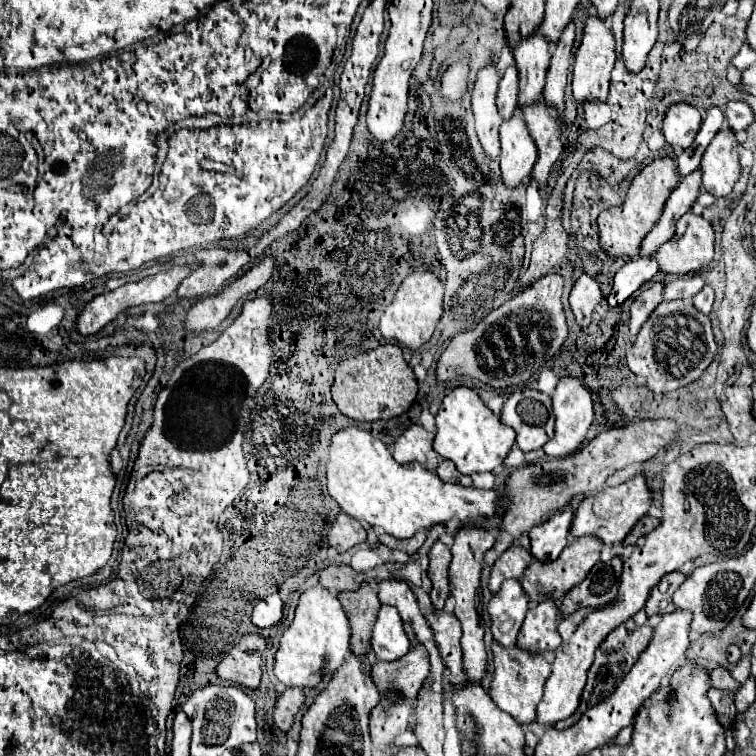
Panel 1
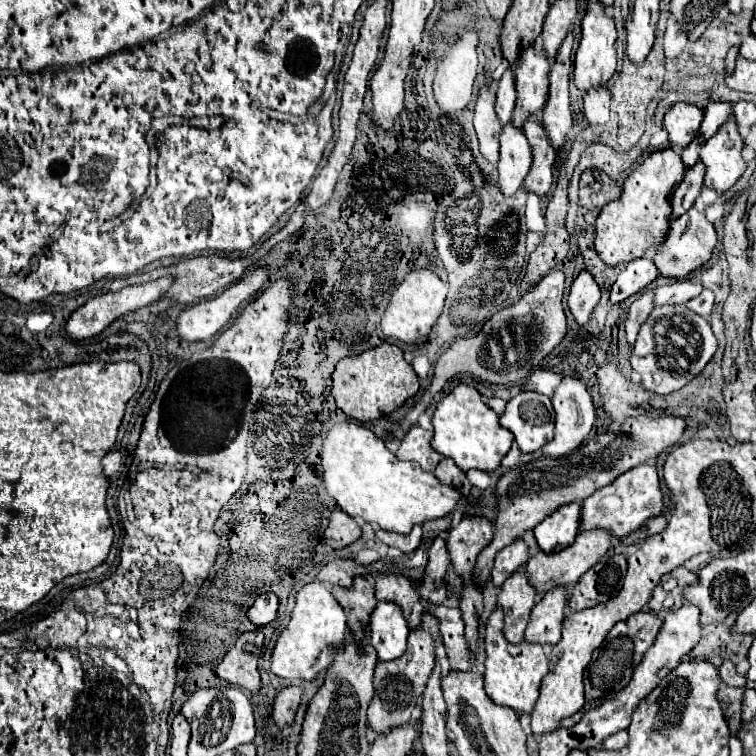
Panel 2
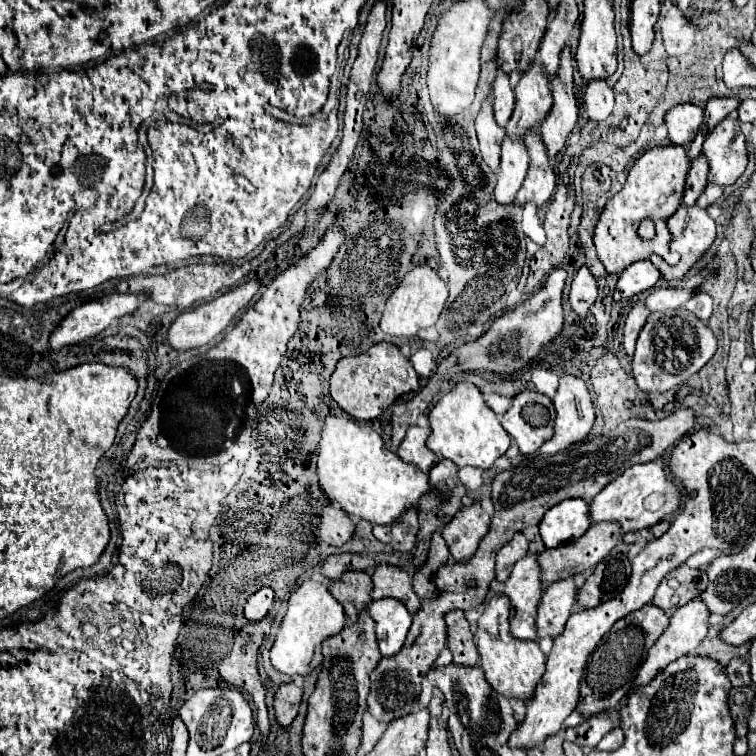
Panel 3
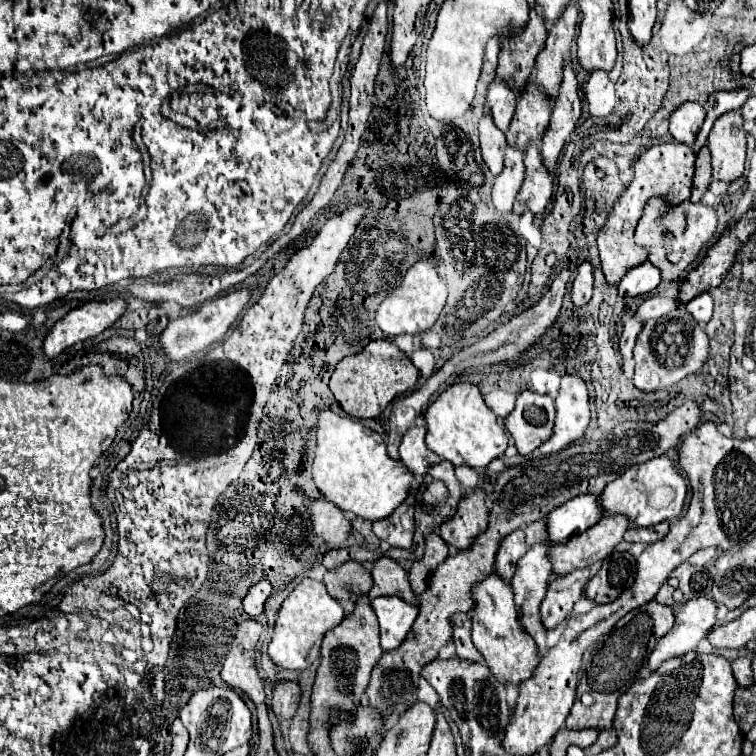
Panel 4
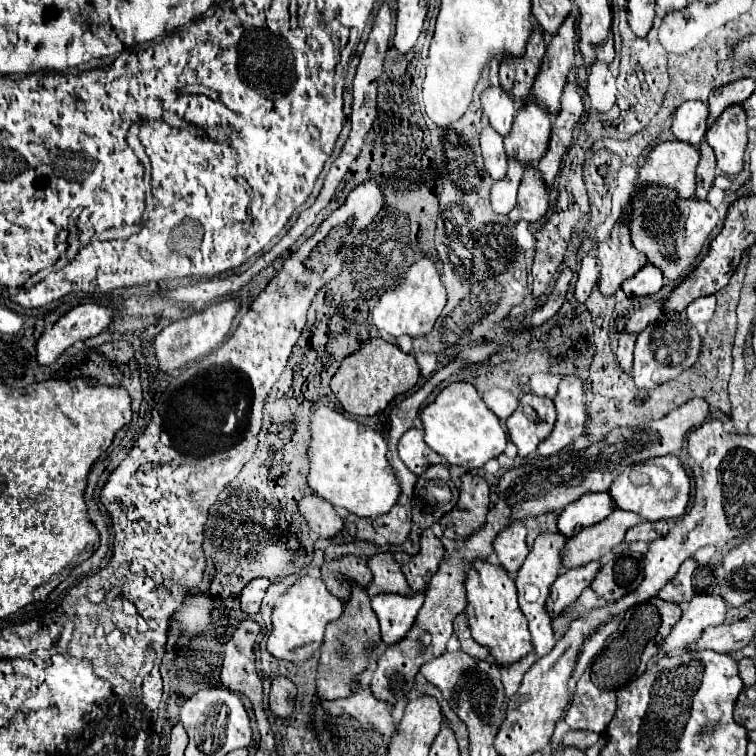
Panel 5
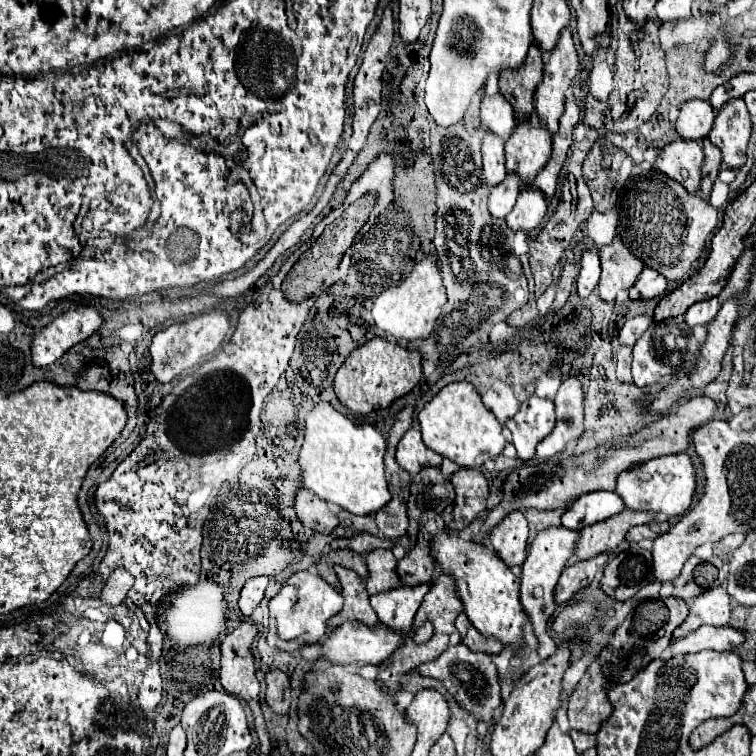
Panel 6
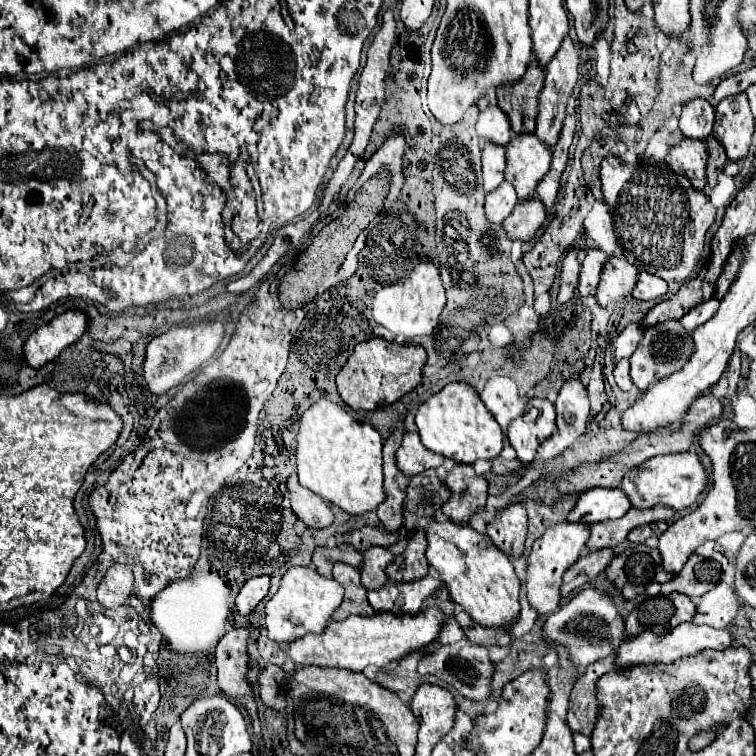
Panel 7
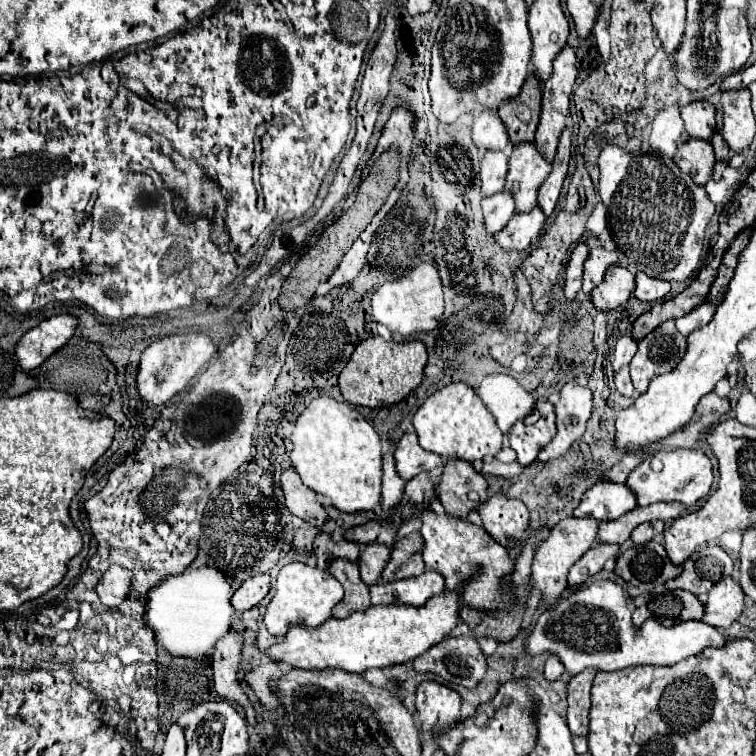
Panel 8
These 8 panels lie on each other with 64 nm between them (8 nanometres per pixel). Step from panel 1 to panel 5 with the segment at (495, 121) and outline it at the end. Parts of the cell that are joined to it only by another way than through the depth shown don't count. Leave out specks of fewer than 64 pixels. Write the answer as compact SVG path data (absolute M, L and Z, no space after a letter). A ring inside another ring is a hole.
M484 122L482 134L480 134L480 146L482 146L482 158L484 158L484 166L488 170L488 174L492 176L492 180L500 180L504 178L506 172L506 150L502 144L502 136L488 124Z

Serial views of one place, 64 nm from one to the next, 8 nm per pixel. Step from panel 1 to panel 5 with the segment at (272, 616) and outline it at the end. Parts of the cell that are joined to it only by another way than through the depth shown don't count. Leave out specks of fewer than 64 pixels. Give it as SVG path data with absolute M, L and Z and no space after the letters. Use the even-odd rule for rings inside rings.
M256 578L256 580L252 580L242 590L242 596L240 596L242 612L246 612L248 616L254 616L260 610L260 604L262 604L262 598L264 598L268 586L270 586L270 580L268 578Z

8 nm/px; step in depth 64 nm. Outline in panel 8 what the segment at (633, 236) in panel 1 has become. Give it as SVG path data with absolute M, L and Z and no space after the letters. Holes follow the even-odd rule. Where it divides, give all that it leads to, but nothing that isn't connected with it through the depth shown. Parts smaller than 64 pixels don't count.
M688 140L678 146L678 152L672 156L678 168L692 176L694 184L704 186L712 178L714 156L712 146L706 140ZM614 264L604 274L604 280L592 292L592 304L596 310L610 312L628 300L628 292L634 292L634 274L620 264Z

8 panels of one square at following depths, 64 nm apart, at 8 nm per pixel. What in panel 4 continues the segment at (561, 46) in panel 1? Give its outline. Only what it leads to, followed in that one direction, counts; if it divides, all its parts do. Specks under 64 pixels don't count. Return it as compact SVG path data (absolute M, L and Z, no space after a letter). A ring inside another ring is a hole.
M566 64L558 96L554 98L550 124L542 136L544 166L548 166L550 172L556 168L556 160L558 160L562 148L564 148L566 140L570 138L572 130L576 128L580 112L582 112L582 102L580 102L580 94L578 94L578 82L576 82L572 66Z

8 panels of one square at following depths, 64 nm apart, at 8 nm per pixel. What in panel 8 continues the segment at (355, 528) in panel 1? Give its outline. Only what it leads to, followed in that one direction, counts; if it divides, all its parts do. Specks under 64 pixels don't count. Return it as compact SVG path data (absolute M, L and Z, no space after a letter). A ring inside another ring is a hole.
M288 468L282 474L282 490L286 494L286 506L294 516L310 522L316 528L320 528L328 520L324 506L318 502L316 494L302 484L294 468Z

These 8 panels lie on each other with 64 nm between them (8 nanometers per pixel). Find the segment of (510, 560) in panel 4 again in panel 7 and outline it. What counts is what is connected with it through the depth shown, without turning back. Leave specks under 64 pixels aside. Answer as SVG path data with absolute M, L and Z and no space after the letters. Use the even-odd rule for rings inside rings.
M512 504L488 524L488 536L496 548L508 556L522 556L526 542L526 510L522 504Z

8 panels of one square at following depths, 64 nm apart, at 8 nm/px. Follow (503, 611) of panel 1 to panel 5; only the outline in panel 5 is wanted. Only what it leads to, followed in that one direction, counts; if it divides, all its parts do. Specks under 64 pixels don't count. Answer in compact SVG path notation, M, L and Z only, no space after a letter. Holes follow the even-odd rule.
M558 532L540 534L534 540L534 546L532 546L530 554L526 556L524 564L518 570L518 582L516 582L518 604L520 604L520 610L524 612L524 616L528 620L528 626L530 626L530 632L532 632L532 644L534 644L534 650L536 650L538 656L546 656L556 644L554 634L552 634L552 626L550 626L550 618L544 612L544 602L548 598L552 582L560 574L560 548L564 548L564 544L566 544L566 538L560 536Z

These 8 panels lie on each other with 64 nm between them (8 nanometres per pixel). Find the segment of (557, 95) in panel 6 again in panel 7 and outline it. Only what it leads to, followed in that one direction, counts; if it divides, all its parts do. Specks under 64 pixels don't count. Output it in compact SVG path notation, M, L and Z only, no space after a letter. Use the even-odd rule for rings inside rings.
M566 36L562 40L560 50L554 54L554 58L548 62L546 66L546 78L544 78L544 88L540 90L538 96L538 116L536 116L536 134L540 134L540 138L548 144L554 146L556 144L556 136L560 134L562 128L562 120L566 116L566 102L572 94L572 88L578 80L578 50L574 48L572 40Z

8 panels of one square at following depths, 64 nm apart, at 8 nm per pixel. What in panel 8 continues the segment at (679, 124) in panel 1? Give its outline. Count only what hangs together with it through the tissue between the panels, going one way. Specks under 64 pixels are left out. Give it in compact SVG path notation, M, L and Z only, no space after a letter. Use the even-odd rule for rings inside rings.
M694 100L680 110L690 138L710 140L716 132L716 108L708 100Z

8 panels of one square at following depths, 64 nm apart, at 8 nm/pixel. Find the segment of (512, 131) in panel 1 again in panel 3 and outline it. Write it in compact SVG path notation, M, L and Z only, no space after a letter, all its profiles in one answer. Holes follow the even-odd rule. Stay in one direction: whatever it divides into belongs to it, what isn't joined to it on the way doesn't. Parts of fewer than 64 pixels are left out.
M504 136L502 142L502 158L498 168L498 182L494 196L500 204L512 202L516 198L516 192L520 190L526 172L528 172L528 150L522 138L510 138Z

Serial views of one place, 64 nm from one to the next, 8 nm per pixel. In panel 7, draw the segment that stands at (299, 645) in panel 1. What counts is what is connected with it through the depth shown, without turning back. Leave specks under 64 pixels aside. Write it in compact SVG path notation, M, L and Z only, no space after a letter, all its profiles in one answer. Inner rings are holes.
M290 568L282 576L280 590L266 602L268 638L278 644L288 644L306 634L322 634L330 624L332 612L342 604L344 590L334 578L324 578L312 568Z

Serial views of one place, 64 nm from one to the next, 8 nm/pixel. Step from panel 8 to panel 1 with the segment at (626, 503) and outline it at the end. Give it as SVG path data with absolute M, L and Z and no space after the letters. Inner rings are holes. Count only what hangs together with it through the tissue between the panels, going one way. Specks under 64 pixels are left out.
M564 510L530 530L530 554L540 562L552 562L568 544L568 532L574 512Z

